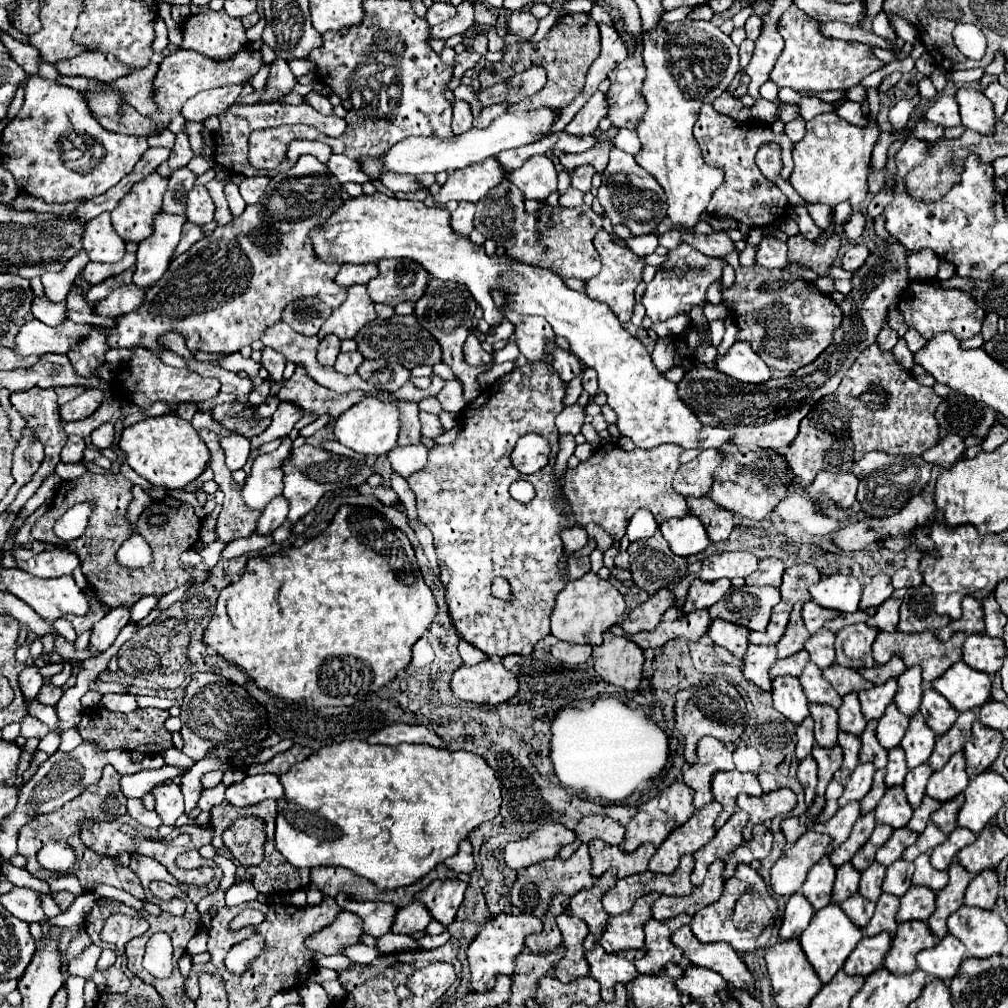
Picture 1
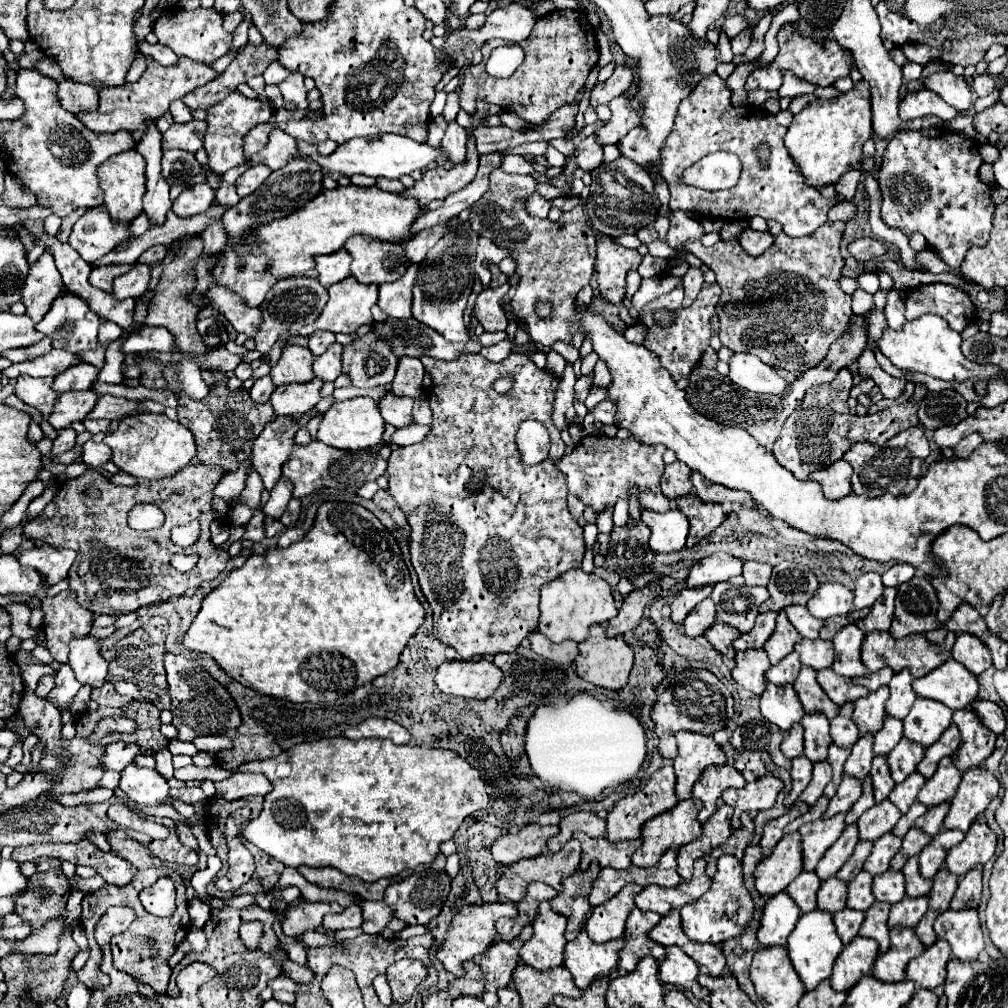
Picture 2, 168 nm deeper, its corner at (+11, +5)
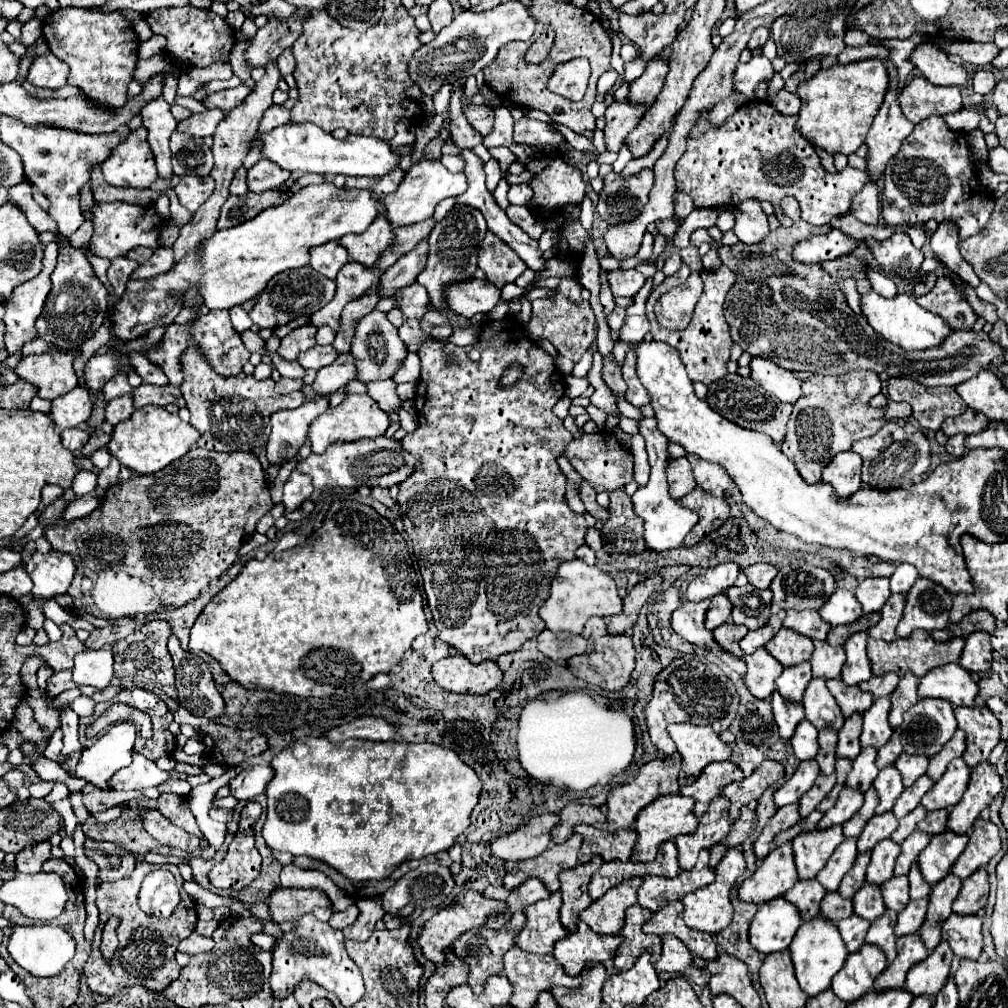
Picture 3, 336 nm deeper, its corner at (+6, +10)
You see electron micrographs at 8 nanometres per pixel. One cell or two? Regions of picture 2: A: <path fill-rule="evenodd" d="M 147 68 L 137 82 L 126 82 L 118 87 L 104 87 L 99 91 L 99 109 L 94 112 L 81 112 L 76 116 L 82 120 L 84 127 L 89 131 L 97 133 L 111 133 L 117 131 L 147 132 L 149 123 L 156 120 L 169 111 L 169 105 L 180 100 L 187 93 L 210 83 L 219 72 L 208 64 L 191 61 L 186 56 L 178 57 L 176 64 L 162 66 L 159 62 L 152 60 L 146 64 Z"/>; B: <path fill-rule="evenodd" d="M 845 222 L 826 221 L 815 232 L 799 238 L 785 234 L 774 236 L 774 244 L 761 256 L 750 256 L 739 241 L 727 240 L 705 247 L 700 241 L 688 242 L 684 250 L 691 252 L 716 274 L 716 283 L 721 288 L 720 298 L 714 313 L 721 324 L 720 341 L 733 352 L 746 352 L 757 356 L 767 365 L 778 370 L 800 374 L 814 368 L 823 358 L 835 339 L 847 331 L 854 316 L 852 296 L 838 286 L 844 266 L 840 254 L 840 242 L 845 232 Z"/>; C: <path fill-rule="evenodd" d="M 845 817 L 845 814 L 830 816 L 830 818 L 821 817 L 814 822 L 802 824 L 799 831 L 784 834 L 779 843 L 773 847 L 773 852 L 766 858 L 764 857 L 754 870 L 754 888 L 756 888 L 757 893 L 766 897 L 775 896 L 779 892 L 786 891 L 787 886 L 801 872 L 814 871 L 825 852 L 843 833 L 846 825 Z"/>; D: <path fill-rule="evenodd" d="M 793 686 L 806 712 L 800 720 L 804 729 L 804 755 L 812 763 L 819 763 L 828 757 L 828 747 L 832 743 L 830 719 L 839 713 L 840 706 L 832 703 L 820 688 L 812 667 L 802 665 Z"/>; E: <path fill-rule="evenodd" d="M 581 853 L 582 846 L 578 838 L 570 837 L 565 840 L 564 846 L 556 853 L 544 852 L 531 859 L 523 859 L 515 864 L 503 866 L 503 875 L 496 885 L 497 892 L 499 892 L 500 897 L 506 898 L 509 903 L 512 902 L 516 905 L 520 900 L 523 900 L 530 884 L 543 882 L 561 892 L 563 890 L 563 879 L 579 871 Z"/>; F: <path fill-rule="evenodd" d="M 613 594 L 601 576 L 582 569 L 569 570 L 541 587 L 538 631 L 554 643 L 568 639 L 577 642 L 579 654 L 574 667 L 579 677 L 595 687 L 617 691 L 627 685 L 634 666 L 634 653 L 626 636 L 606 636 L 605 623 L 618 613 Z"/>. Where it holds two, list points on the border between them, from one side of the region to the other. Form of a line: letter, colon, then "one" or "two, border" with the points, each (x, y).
A: one
B: one
C: two, border (798, 831), (802, 848), (802, 867), (804, 870)
D: two, border (806, 713), (819, 711), (829, 719)
E: one
F: two, border (604, 625), (593, 624), (589, 629), (588, 635), (578, 643)

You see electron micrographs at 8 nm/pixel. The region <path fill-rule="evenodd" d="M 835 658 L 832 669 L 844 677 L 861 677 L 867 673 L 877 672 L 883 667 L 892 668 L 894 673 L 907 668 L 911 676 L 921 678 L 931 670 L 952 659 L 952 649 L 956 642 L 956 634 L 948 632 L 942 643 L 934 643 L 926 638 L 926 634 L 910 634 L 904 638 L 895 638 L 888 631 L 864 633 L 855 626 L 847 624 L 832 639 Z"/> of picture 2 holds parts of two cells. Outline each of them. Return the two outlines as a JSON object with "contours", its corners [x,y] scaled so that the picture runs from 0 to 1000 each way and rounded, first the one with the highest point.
{"contours":[[[[848,618],[840,619],[826,632],[828,653],[825,664],[837,672],[854,672],[861,668],[855,656],[855,640],[858,628],[854,627]]],[[[881,626],[861,627],[858,628],[854,651],[861,668],[870,667],[876,662],[885,663],[887,668],[900,663],[905,672],[914,673],[939,655],[944,654],[946,637],[948,637],[948,629],[945,627],[940,627],[935,638],[922,636],[919,629],[903,629],[891,634],[884,631]]]]}

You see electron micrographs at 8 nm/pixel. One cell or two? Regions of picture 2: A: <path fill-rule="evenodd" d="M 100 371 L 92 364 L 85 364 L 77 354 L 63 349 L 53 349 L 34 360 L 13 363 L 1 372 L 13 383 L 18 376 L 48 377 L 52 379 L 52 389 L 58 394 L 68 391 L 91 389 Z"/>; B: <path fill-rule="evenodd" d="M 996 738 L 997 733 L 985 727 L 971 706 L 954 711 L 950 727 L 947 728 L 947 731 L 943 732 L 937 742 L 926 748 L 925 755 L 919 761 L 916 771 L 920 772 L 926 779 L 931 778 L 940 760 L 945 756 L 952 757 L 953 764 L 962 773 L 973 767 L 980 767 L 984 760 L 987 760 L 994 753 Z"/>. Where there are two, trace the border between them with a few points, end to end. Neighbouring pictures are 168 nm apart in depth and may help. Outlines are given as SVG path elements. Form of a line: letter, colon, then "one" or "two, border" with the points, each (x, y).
A: two, border (82, 363), (73, 364), (52, 379)
B: two, border (952, 723), (956, 726), (960, 735), (960, 741), (951, 754), (952, 756)

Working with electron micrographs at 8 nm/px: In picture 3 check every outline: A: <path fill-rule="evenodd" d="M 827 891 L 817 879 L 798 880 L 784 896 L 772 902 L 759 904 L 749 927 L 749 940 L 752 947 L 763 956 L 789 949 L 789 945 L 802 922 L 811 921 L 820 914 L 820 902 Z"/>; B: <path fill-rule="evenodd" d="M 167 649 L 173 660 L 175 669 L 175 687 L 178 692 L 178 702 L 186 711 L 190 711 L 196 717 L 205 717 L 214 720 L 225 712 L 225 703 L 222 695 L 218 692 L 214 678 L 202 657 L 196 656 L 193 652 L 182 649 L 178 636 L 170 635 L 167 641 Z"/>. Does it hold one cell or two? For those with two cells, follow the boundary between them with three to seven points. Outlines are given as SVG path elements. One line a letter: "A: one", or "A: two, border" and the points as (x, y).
A: two, border (782, 897), (797, 910), (802, 921)
B: one

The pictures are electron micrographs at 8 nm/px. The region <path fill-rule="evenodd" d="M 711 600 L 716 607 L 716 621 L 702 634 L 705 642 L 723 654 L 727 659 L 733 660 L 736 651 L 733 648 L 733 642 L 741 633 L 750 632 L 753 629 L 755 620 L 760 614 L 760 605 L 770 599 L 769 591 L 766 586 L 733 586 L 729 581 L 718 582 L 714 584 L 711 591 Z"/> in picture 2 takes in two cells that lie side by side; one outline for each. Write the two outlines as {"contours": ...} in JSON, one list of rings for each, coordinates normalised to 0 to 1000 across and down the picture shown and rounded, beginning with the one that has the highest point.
{"contours":[[[[723,576],[708,579],[705,595],[710,602],[710,616],[717,616],[733,627],[747,624],[754,600],[764,594],[760,581],[727,581]]],[[[709,616],[696,630],[699,632],[700,638],[705,639],[711,647],[726,656],[730,649],[727,637],[735,628],[731,623],[726,623],[726,621],[719,619],[717,616]]]]}

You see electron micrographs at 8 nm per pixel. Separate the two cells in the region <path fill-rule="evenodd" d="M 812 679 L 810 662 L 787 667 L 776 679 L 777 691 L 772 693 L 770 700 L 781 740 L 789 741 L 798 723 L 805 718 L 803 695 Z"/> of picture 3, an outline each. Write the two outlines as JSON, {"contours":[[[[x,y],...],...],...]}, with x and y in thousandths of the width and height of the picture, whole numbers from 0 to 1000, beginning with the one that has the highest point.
{"contours":[[[[804,657],[795,658],[789,662],[779,663],[776,670],[770,674],[770,684],[778,693],[796,699],[798,687],[806,674]]],[[[772,686],[766,688],[764,694],[774,732],[775,734],[783,735],[788,730],[788,724],[792,717],[799,712],[798,700],[778,693]]]]}

